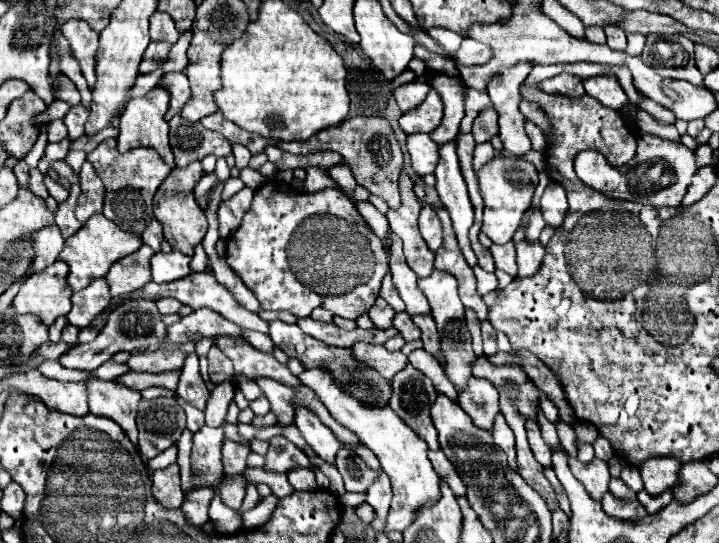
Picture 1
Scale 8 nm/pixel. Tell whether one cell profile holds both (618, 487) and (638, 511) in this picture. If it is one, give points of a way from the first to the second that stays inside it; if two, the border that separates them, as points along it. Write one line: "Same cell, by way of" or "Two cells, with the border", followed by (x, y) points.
Two cells, with the border (609, 492), (613, 493), (614, 497), (623, 500), (634, 500), (637, 498)

